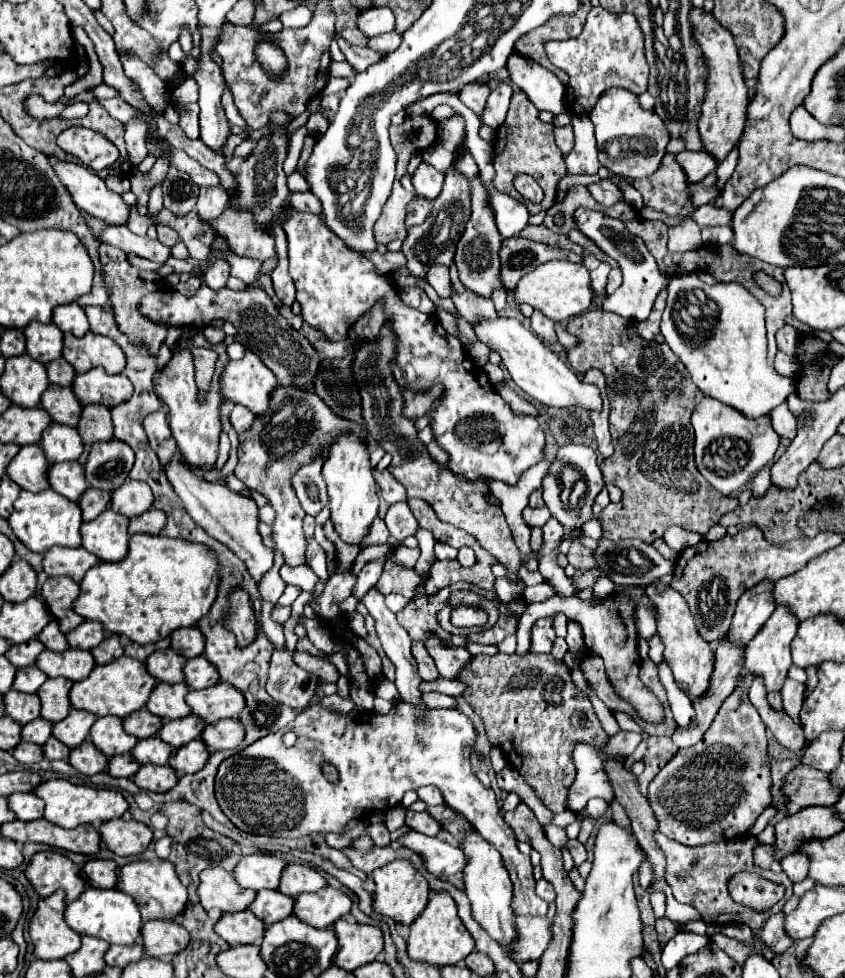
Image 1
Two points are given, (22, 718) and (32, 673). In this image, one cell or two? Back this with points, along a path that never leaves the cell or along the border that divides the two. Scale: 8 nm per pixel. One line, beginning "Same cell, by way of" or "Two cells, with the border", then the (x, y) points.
Two cells, with the border (12, 689), (16, 690), (17, 692), (24, 692), (27, 694), (37, 693)

